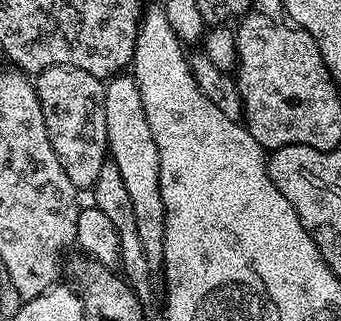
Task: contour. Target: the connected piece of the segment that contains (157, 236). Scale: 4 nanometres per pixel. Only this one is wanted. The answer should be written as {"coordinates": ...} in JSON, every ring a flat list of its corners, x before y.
{"coordinates":[[122,73,113,76,105,84,103,109,106,112,109,158,117,165,125,188,129,191,142,253,145,254,150,273,156,277,164,268,165,205,162,204,157,145,154,144,154,137,142,108,141,93,133,76]]}

